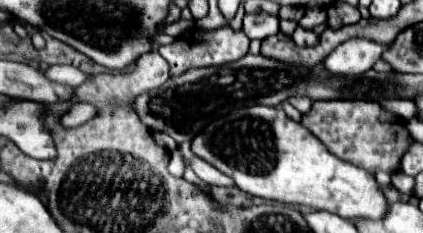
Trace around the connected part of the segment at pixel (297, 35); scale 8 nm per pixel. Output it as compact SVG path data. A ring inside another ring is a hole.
M297 27L295 33L293 33L293 41L295 41L299 47L313 47L313 45L317 45L319 37L317 37L313 31L309 31L309 29Z

